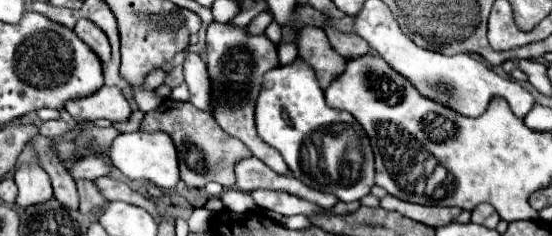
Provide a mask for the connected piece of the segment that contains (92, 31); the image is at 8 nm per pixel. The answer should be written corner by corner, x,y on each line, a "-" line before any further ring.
80,19
76,23
76,27
74,27
74,33
98,55
98,59
100,59
102,65
106,65
110,61
110,45
108,45
108,39
102,33
102,29
98,29
92,21

